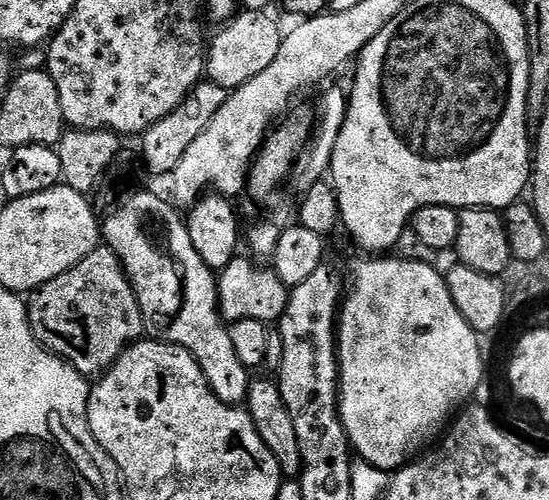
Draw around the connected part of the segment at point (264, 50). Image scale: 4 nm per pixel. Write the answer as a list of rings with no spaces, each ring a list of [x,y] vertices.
[[[244,10],[223,25],[206,48],[206,76],[209,81],[229,90],[241,88],[250,78],[262,74],[280,49],[282,31],[264,10]]]

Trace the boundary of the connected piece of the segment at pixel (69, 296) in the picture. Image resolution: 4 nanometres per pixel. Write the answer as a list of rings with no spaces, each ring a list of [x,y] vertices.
[[[107,246],[96,248],[66,274],[37,288],[27,297],[26,307],[40,345],[89,378],[107,372],[129,344],[145,335],[138,298],[122,262]]]

